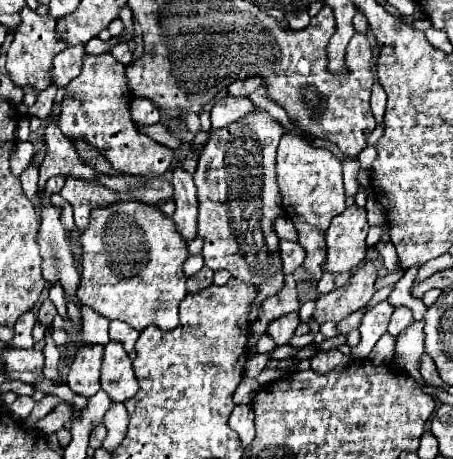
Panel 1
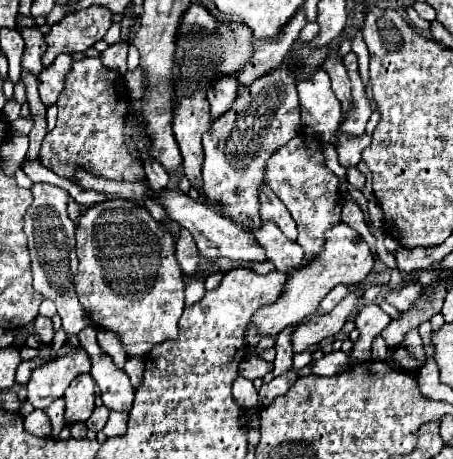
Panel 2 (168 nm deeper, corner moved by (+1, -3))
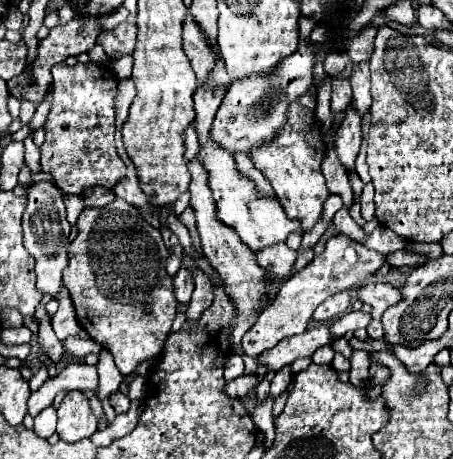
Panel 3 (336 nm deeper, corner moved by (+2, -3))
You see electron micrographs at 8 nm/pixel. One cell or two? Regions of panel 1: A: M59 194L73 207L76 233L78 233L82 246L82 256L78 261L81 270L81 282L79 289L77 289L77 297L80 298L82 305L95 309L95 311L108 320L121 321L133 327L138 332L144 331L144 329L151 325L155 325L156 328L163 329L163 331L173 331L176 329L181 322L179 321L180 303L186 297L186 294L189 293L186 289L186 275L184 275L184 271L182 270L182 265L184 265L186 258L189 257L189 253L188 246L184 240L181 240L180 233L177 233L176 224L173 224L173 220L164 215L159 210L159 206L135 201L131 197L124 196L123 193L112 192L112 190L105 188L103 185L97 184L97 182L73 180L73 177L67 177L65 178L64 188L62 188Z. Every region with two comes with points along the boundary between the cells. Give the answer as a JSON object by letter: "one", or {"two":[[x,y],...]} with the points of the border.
{"A":{"two":[[125,196],[105,206],[96,206],[89,213],[87,226],[78,233]]}}

